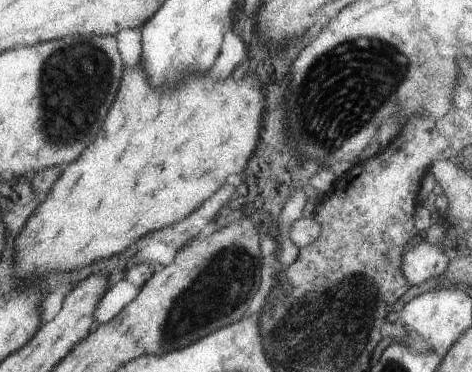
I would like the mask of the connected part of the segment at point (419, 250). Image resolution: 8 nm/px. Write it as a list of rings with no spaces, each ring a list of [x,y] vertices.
[[[423,238],[402,251],[400,266],[409,283],[415,285],[442,274],[449,261],[439,247]]]

